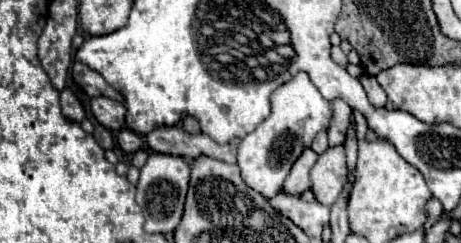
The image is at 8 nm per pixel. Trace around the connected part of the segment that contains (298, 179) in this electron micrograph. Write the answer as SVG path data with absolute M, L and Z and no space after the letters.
M306 148L302 152L302 156L296 160L296 164L292 166L292 172L288 174L286 182L284 182L284 192L288 194L302 194L304 190L310 190L310 170L314 166L314 162L318 160L318 154L312 148Z

